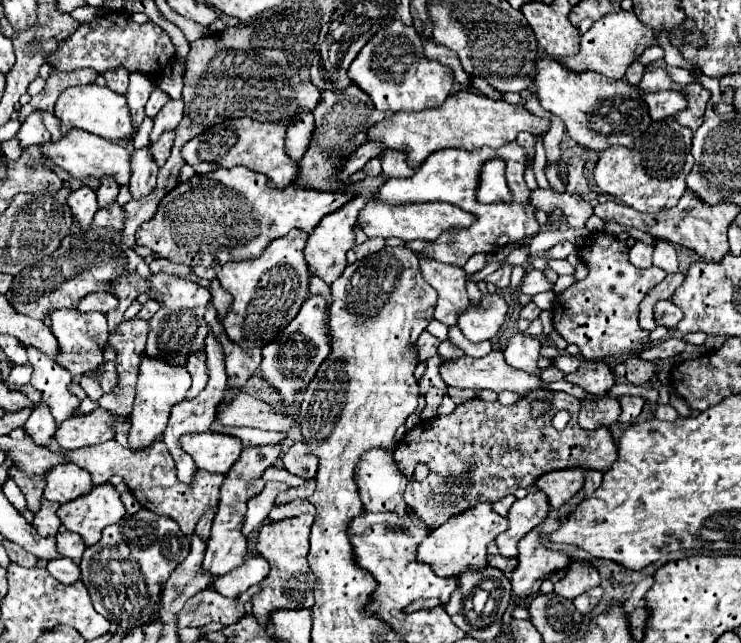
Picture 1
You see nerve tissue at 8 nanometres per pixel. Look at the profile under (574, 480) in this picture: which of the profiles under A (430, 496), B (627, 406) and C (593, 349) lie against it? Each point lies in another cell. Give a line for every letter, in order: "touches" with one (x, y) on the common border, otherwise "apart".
A: touches (558, 469)
B: apart
C: apart

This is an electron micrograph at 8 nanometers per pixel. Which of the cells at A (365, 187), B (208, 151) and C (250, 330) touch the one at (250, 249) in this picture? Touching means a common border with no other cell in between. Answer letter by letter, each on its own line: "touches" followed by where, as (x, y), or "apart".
A: touches (335, 210)
B: touches (249, 169)
C: touches (265, 247)

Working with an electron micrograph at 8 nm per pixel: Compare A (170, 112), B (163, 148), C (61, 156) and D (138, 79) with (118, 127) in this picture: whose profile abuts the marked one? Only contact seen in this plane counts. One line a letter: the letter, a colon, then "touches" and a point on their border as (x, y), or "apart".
A: apart
B: apart
C: touches (93, 135)
D: touches (129, 114)

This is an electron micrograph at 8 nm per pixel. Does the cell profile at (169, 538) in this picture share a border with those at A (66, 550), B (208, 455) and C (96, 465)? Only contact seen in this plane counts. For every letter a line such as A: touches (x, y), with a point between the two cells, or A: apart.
A: touches (82, 555)
B: apart
C: touches (167, 517)

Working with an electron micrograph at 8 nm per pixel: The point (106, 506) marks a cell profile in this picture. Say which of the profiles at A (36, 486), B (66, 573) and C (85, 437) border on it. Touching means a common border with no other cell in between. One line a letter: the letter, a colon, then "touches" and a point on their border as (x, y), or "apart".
A: apart
B: apart
C: apart

